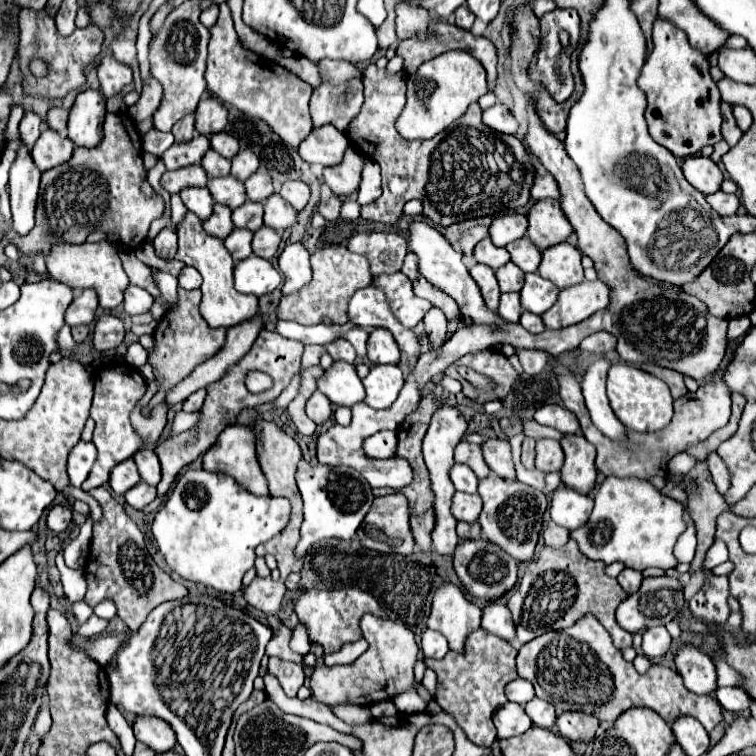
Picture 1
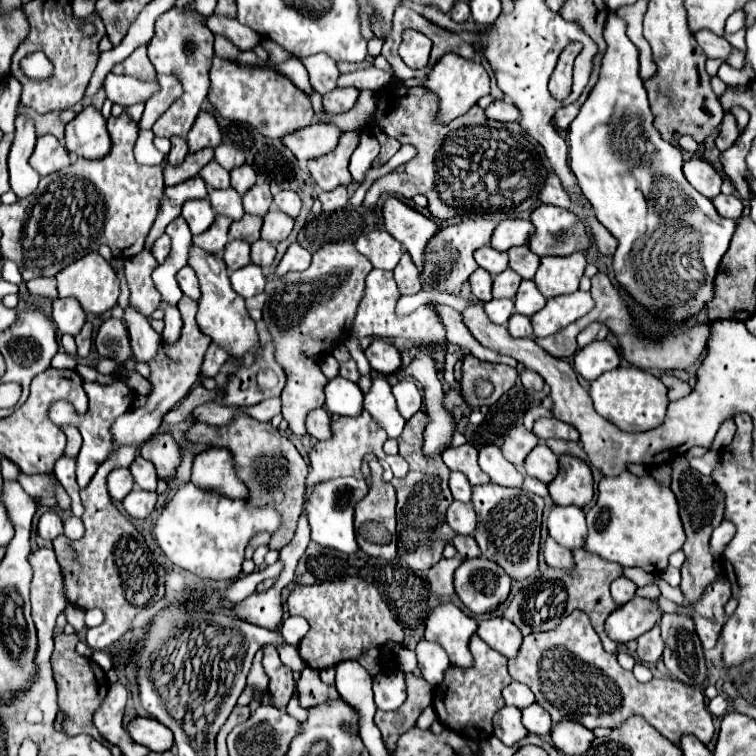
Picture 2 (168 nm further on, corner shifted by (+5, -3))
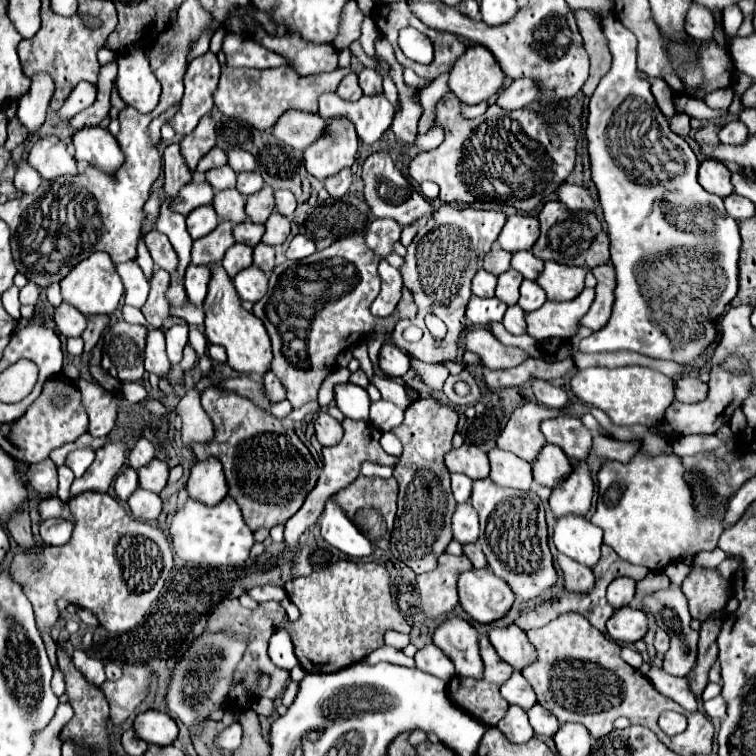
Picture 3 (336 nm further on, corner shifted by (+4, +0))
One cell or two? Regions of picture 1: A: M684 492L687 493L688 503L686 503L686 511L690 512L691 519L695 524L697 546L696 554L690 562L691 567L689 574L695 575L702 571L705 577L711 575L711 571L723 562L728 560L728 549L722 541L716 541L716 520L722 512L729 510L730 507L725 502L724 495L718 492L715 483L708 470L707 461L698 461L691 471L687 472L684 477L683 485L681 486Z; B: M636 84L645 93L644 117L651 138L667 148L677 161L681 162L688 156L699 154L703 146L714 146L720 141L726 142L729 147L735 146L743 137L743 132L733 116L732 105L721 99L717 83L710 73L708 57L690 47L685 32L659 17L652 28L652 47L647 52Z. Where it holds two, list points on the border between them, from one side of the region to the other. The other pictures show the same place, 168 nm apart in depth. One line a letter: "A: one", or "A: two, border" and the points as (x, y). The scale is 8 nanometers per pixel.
A: two, border (716, 541), (705, 552), (701, 565), (702, 570)
B: two, border (722, 101), (719, 105), (722, 140)

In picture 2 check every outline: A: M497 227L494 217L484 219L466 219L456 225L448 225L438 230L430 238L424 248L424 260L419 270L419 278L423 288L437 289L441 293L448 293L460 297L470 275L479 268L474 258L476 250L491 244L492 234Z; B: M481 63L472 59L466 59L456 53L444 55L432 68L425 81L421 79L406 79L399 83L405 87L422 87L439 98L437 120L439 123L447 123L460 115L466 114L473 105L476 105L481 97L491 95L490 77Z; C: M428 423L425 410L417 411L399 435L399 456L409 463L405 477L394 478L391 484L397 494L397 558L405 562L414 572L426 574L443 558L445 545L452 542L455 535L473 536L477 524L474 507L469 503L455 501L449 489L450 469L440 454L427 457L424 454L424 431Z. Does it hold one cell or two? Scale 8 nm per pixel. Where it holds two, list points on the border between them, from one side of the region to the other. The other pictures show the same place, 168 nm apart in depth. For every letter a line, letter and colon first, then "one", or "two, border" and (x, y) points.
A: one
B: one
C: two, border (454, 499), (447, 507), (445, 520), (457, 533)

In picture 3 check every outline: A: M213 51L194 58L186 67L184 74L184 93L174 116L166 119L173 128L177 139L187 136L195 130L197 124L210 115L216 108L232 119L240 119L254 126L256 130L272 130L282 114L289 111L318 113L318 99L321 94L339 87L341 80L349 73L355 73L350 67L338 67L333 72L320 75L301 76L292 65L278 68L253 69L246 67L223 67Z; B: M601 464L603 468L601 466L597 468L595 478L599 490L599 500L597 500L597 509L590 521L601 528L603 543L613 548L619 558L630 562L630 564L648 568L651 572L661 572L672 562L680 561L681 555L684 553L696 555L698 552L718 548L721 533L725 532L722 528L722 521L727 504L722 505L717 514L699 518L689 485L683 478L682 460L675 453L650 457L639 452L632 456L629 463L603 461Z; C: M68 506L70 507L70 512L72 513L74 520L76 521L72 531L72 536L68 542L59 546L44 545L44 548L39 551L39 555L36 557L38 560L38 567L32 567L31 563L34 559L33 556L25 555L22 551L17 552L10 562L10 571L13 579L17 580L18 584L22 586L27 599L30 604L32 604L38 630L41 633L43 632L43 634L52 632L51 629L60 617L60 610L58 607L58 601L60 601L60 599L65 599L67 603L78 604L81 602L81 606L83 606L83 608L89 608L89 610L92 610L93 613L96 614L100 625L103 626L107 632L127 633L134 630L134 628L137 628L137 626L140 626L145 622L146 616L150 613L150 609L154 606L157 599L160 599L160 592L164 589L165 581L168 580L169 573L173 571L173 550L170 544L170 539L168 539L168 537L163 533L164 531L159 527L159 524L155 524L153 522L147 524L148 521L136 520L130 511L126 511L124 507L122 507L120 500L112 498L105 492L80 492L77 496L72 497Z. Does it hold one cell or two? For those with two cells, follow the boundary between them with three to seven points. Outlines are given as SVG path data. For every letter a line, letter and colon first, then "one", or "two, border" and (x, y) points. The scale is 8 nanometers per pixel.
A: two, border (222, 67), (217, 85), (211, 95), (215, 107)
B: one
C: one

